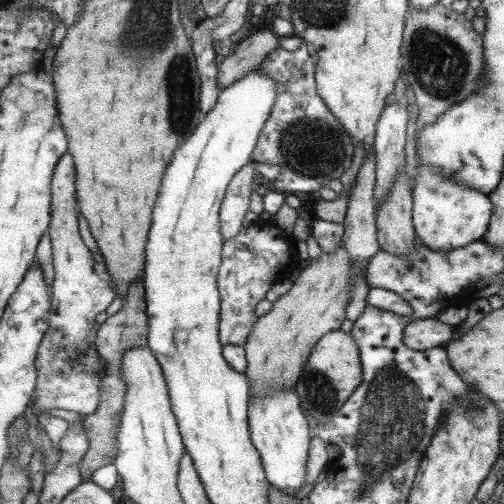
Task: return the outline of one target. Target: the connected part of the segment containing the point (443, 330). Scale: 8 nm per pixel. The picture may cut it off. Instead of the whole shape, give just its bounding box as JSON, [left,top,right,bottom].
[404,318,457,351]

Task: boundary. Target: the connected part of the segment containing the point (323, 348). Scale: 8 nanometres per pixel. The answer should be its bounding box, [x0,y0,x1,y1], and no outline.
[296,329,362,421]

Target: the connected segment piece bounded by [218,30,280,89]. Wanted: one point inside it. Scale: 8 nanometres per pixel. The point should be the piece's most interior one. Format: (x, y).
(249, 52)

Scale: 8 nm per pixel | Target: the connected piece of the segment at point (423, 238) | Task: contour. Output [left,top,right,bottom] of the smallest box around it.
[413,166,493,251]

